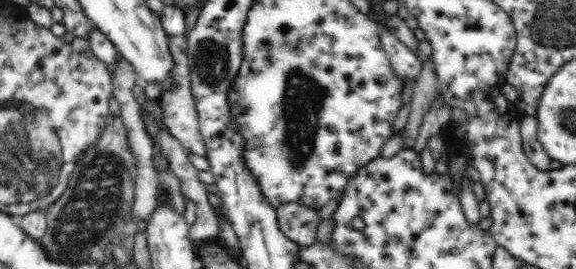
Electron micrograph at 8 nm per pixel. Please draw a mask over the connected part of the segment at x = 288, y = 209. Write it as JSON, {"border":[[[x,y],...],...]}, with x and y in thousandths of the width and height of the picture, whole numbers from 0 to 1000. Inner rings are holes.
{"border":[[[519,751],[491,762],[481,807],[486,859],[521,918],[540,914],[547,900],[550,840],[557,829],[556,777]]]}

